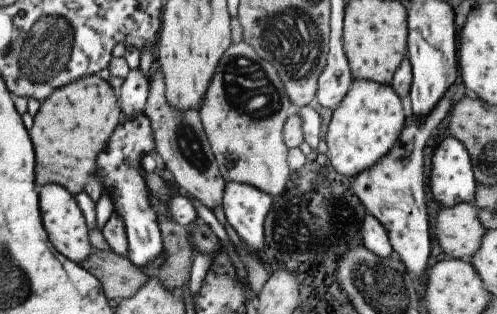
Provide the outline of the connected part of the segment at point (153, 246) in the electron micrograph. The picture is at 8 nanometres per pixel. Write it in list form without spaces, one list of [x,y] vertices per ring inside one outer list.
[[[143,112],[131,117],[121,116],[104,148],[96,153],[94,174],[100,178],[101,192],[111,198],[113,212],[121,218],[127,238],[126,258],[140,270],[163,250],[156,210],[150,206],[149,195],[152,194],[145,185],[146,172],[140,167],[140,159],[146,154],[155,156],[153,132],[148,117]]]

